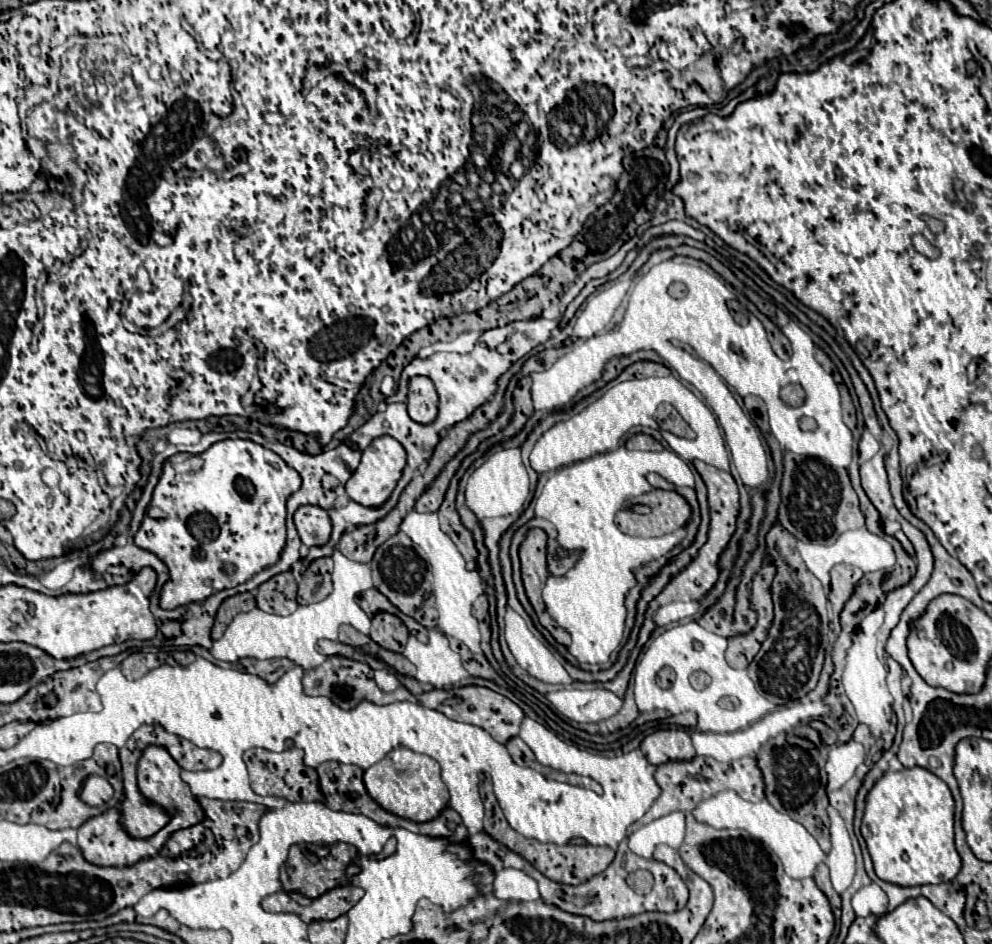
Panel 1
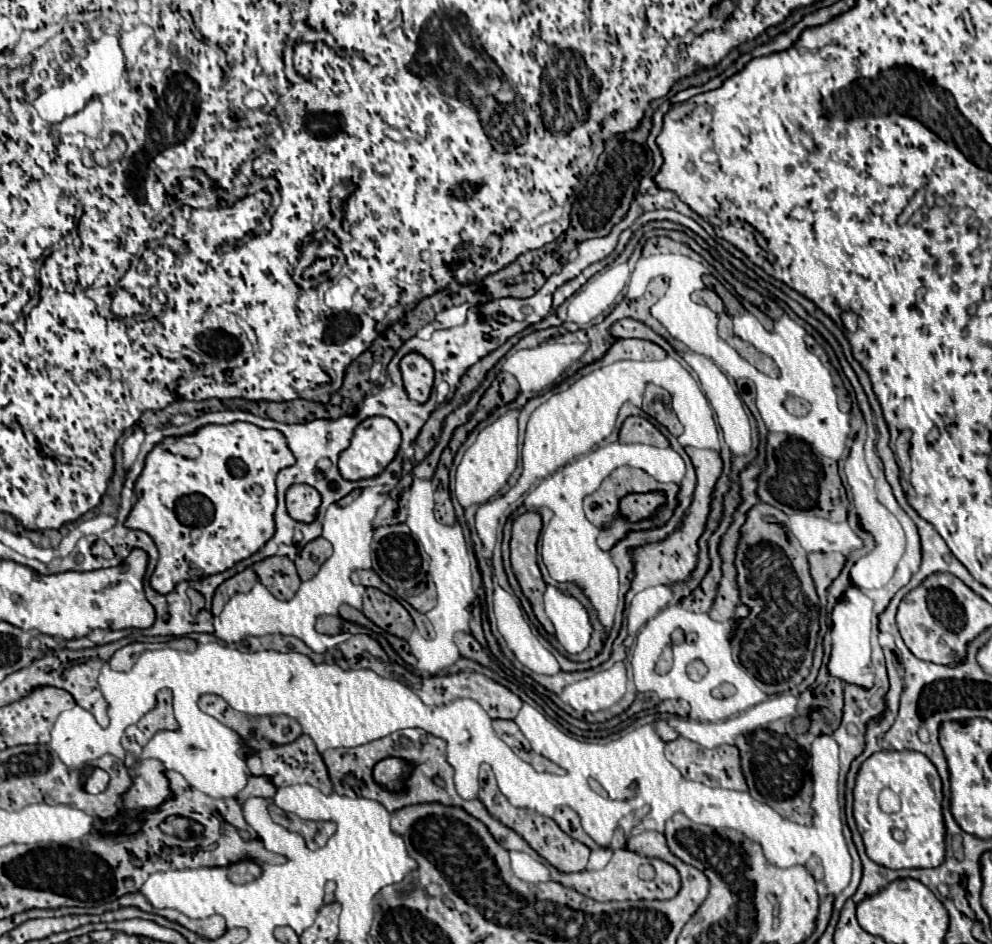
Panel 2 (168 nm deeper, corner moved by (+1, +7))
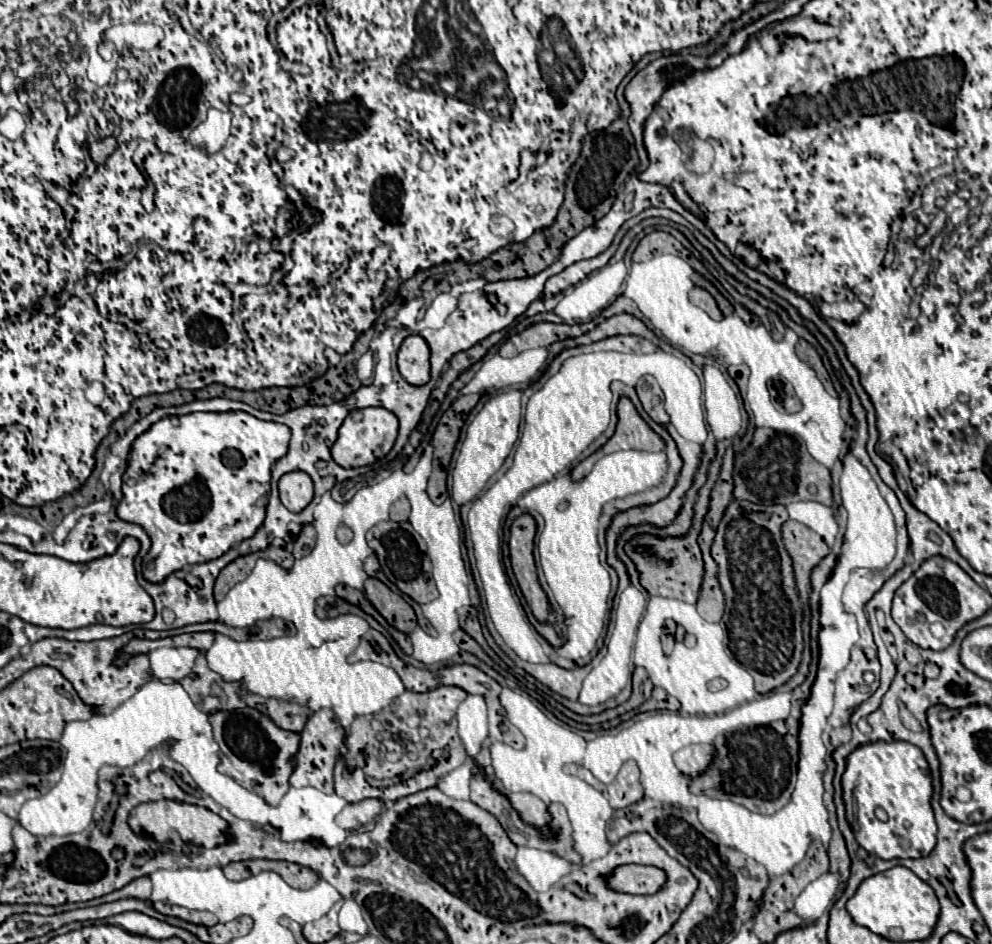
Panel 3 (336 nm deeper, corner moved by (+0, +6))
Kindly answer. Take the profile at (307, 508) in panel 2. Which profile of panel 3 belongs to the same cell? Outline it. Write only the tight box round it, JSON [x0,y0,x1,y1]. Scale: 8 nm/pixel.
[279,470,313,512]

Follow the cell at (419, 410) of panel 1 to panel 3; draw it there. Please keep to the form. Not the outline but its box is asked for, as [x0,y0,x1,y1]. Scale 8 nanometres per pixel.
[399,334,429,386]

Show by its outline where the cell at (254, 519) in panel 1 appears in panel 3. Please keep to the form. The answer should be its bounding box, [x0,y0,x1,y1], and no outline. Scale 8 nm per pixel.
[117,412,291,584]

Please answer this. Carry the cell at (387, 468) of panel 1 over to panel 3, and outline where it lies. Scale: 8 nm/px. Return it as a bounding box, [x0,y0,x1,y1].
[331,406,399,468]

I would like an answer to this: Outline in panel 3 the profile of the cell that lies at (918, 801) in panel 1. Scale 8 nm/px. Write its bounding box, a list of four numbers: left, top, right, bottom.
[843,742,937,860]

